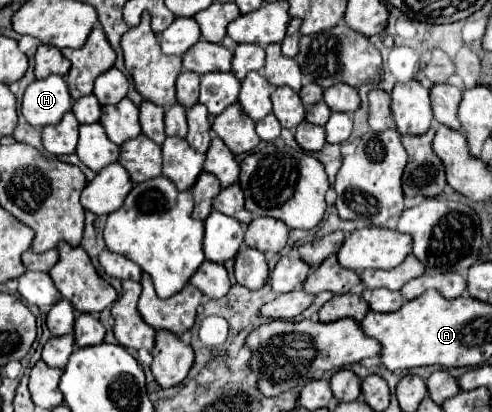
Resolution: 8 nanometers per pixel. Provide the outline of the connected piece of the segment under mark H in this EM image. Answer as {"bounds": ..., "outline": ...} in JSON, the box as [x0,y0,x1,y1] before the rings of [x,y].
{"bounds":[21,76,71,126],"outline":[[[47,76],[33,80],[23,96],[21,112],[31,126],[57,124],[71,108],[69,88],[63,76]]]}

